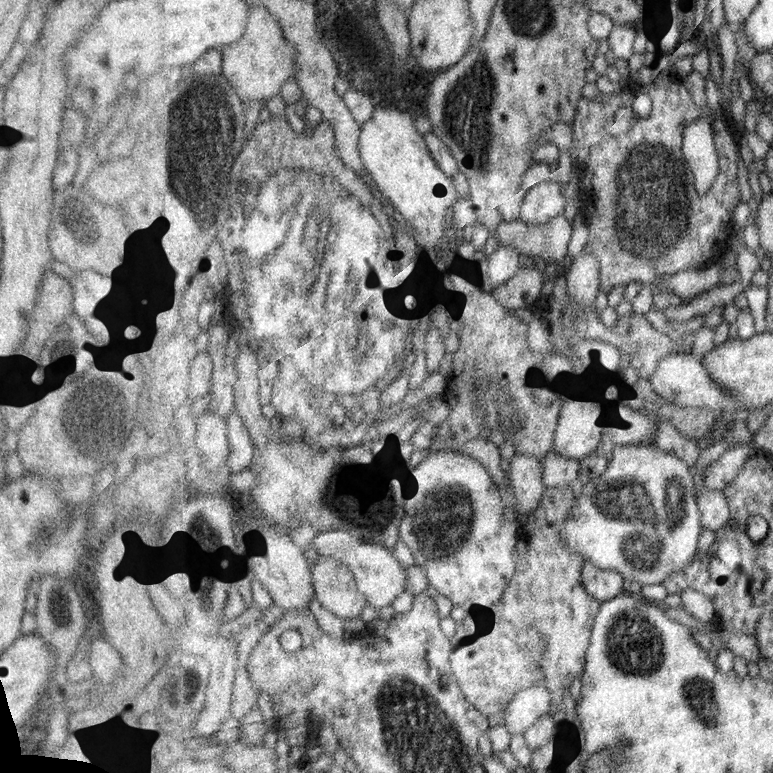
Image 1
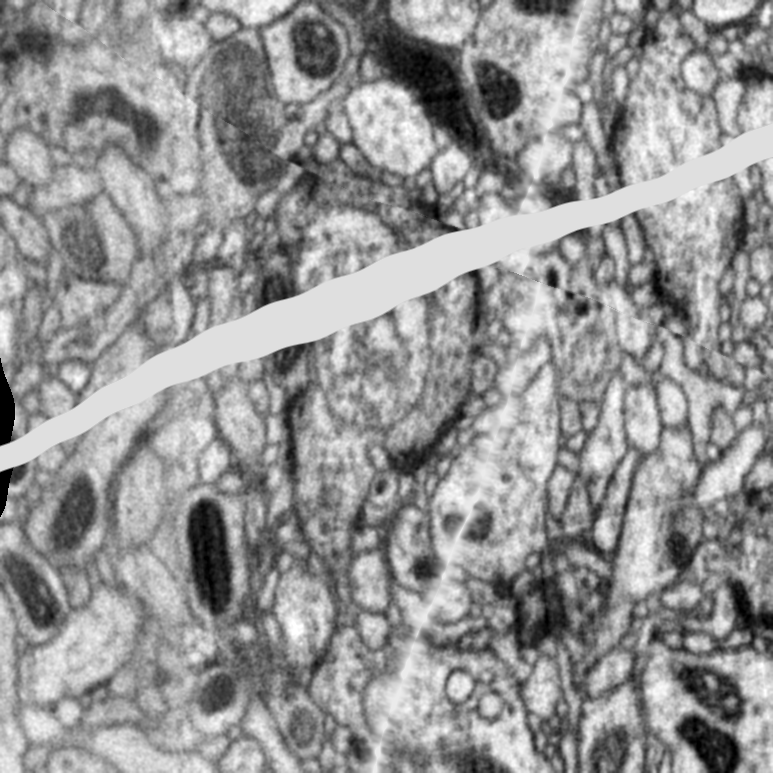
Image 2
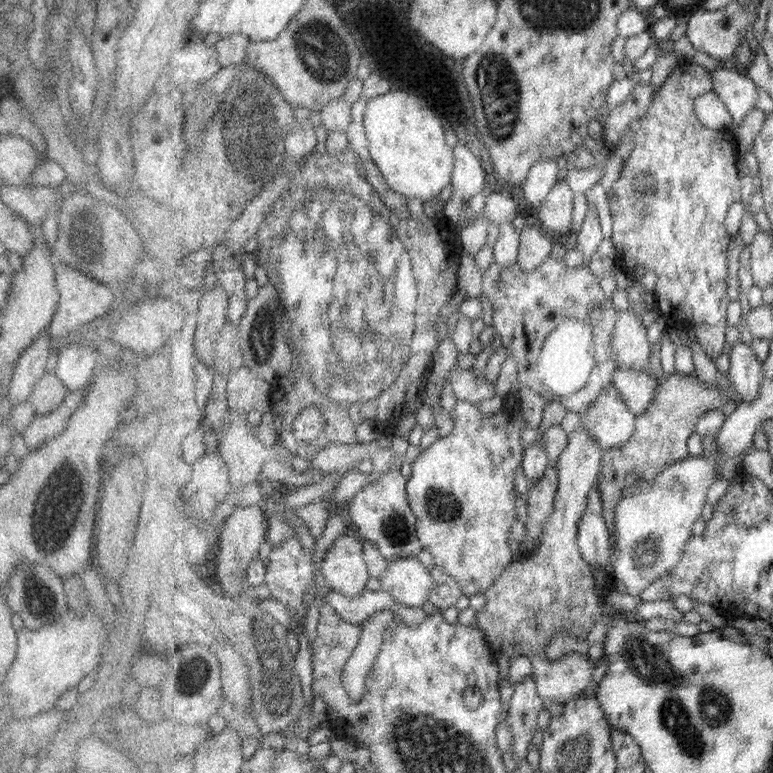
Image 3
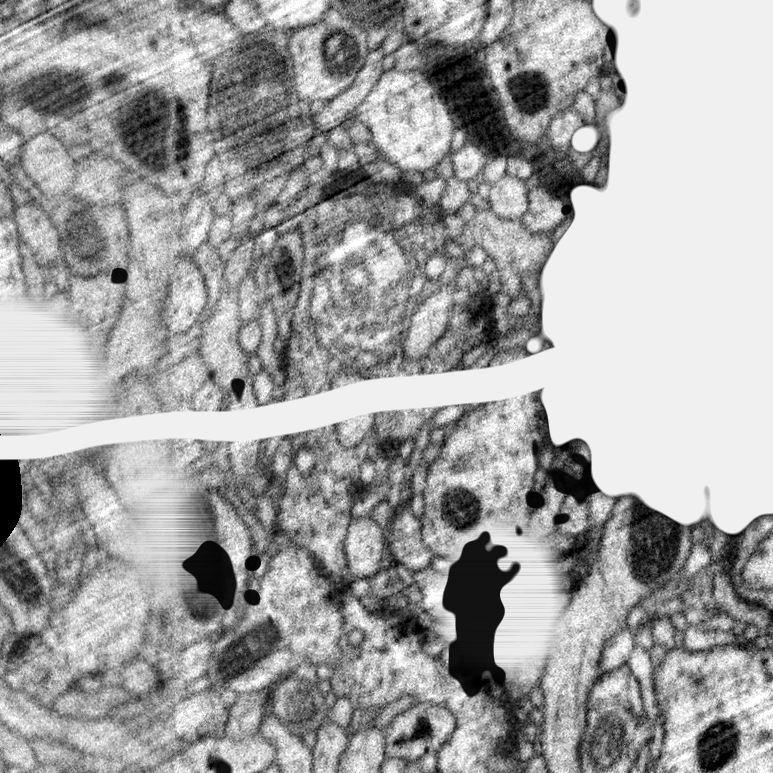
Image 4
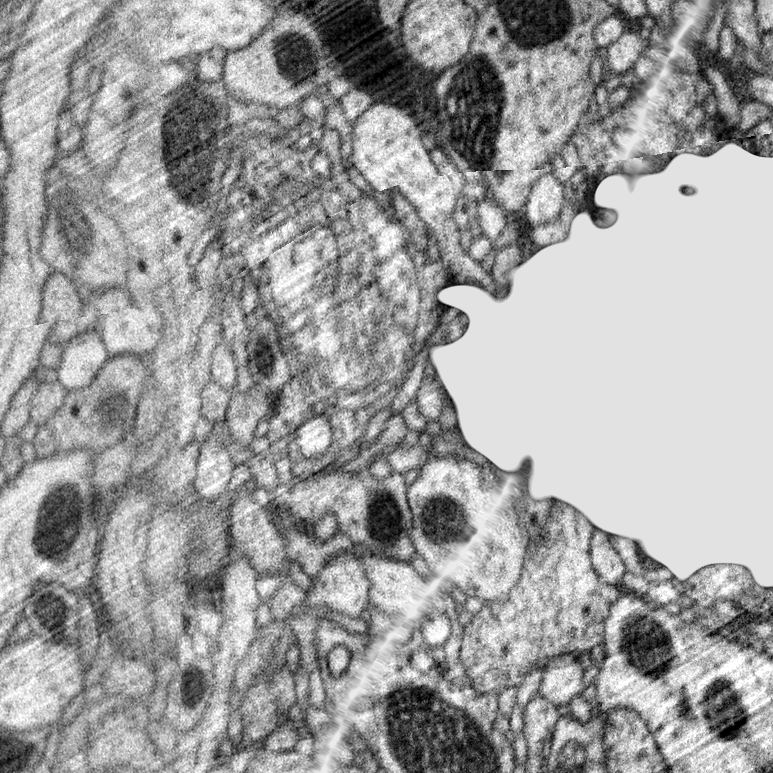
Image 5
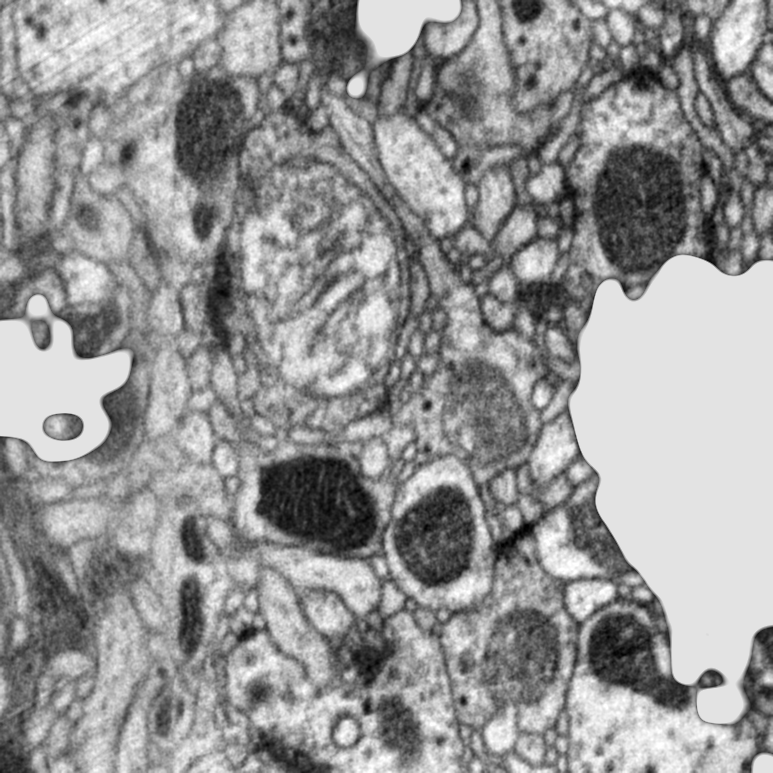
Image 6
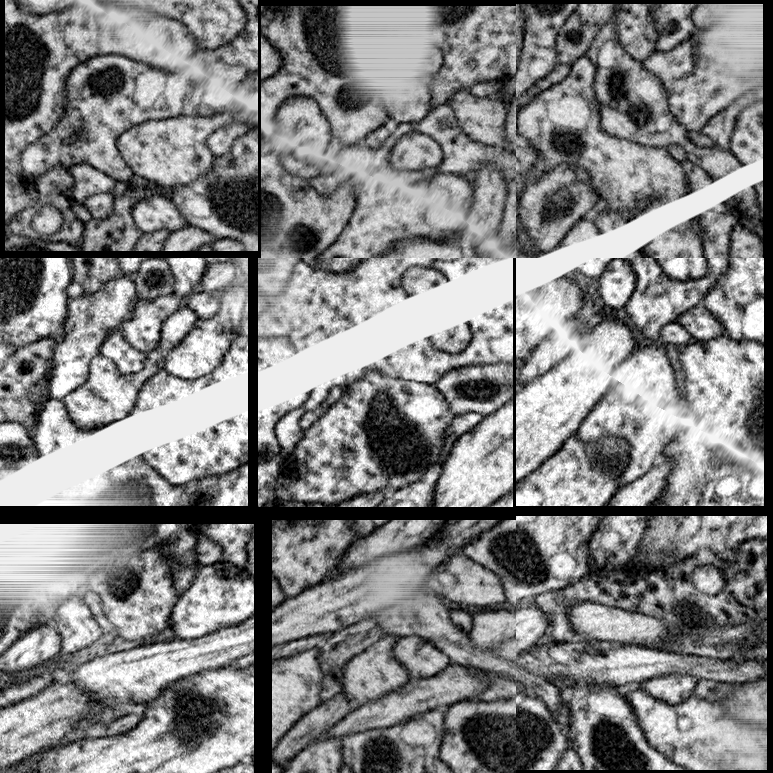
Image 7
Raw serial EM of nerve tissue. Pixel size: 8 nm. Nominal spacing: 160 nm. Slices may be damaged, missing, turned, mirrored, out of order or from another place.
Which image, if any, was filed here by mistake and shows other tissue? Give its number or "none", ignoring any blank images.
7

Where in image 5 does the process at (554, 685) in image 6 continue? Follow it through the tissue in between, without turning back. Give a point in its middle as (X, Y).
(561, 608)

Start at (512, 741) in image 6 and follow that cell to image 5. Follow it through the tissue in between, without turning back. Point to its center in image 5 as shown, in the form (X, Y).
(562, 681)

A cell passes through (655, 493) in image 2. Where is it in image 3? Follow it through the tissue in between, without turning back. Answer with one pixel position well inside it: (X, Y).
(663, 434)

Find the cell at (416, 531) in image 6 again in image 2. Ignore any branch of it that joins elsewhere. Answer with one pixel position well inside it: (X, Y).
(490, 498)

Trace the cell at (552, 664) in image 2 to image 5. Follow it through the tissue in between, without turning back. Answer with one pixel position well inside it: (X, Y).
(541, 717)

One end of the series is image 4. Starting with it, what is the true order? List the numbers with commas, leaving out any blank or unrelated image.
4, 2, 3, 5, 1, 6

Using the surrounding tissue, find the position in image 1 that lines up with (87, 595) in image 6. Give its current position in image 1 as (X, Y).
(96, 588)

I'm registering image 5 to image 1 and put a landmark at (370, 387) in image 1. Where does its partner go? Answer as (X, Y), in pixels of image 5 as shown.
(367, 398)

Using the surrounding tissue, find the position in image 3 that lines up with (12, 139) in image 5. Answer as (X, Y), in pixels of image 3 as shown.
(26, 129)

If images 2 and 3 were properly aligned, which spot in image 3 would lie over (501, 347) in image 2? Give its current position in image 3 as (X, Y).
(486, 315)

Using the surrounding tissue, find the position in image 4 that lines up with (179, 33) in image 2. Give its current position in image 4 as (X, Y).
(197, 37)

